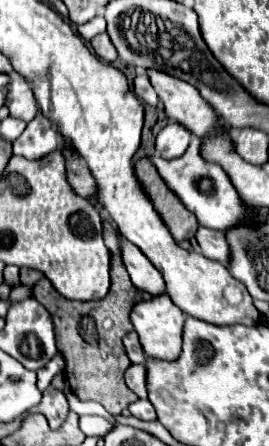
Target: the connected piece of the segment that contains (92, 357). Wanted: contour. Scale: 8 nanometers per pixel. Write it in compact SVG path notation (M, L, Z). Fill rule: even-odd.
M110 221L104 223L104 241L108 241L108 249L110 249L110 255L112 255L112 269L110 269L112 289L108 291L108 295L104 299L86 301L86 303L64 299L46 281L46 277L42 277L34 285L32 293L48 309L48 313L52 313L58 349L68 359L66 369L64 369L64 375L68 379L68 387L82 401L92 399L92 401L98 401L108 413L122 413L132 401L138 399L124 383L124 371L128 369L130 361L126 357L122 337L132 331L132 323L130 323L130 317L128 317L130 309L134 307L136 301L148 299L150 295L132 285L132 281L130 281L130 277L128 277L128 273L126 273L126 269L120 261L120 249L116 247L116 235L114 235Z

